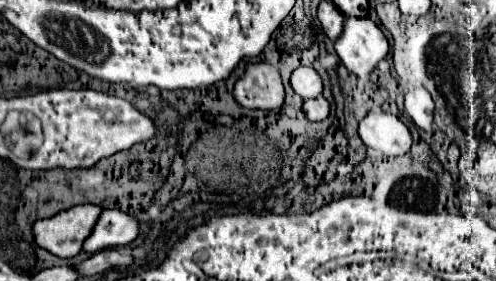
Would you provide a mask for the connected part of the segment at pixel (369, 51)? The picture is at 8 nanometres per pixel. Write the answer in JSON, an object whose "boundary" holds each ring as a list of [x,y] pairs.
{"boundary":[[[347,18],[343,34],[335,42],[335,52],[351,74],[369,76],[377,62],[387,56],[389,44],[373,20]]]}

